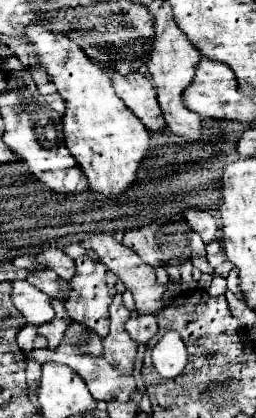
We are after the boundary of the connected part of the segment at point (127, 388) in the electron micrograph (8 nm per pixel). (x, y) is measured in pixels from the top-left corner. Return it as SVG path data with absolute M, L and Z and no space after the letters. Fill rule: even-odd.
M114 295L114 301L110 305L110 333L104 337L104 355L102 357L90 357L90 355L76 355L74 349L78 347L76 341L80 341L86 333L86 327L80 323L72 323L68 325L62 345L56 351L50 349L33 349L29 353L34 361L38 361L40 365L54 361L54 363L64 363L68 367L72 367L74 371L80 373L80 377L86 381L92 397L96 401L128 401L132 397L132 393L136 391L136 381L132 377L132 369L134 369L134 357L136 357L136 341L132 341L132 337L126 333L124 329L124 321L130 317L130 311L124 307L122 303L122 295Z

